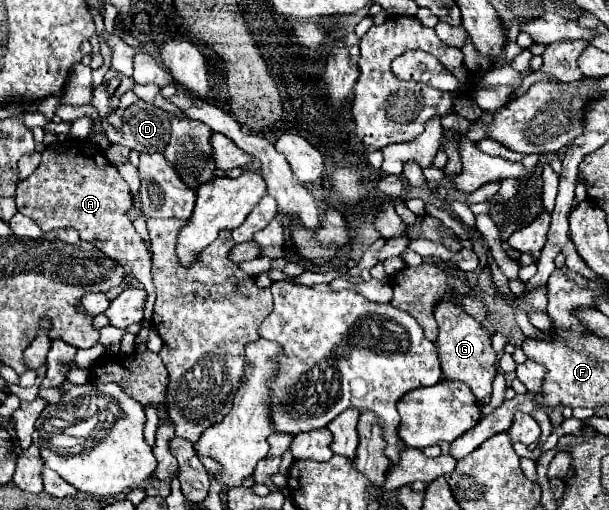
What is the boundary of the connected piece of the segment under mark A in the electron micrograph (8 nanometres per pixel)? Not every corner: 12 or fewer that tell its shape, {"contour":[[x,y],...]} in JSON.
{"contour":[[96,144],[48,146],[16,188],[44,232],[78,230],[156,298],[130,188]]}

